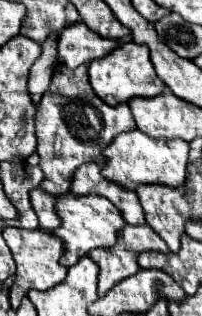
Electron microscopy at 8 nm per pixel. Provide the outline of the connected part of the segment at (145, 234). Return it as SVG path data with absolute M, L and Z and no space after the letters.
M126 225L114 247L90 251L88 257L100 267L98 297L106 295L118 281L138 273L138 255L144 251L168 251L166 243L148 225Z

